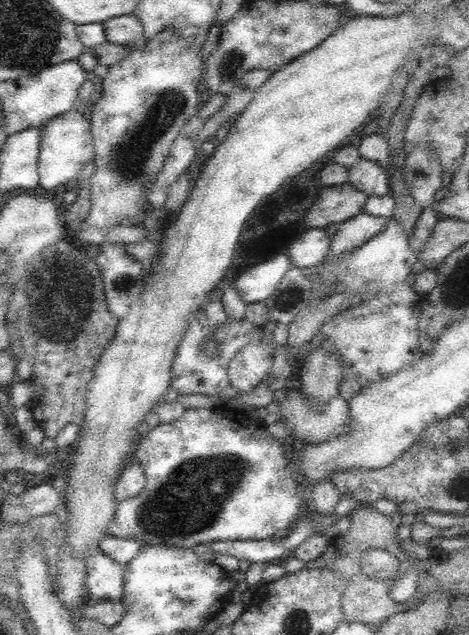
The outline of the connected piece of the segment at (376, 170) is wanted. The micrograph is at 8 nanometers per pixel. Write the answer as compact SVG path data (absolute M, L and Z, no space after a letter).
M363 159L349 169L348 182L367 197L390 194L388 171L381 165Z

